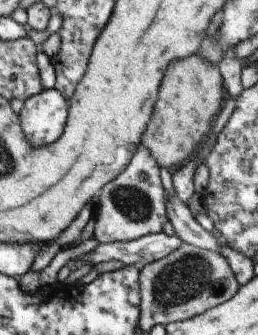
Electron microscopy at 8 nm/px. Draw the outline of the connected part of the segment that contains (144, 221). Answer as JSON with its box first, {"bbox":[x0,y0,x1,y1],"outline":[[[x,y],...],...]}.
{"bbox":[92,146,167,243],"outline":[[[142,146],[134,152],[128,166],[97,192],[96,212],[92,237],[99,243],[130,242],[141,236],[156,234],[167,221],[164,208],[164,191],[160,185],[159,166]]]}

